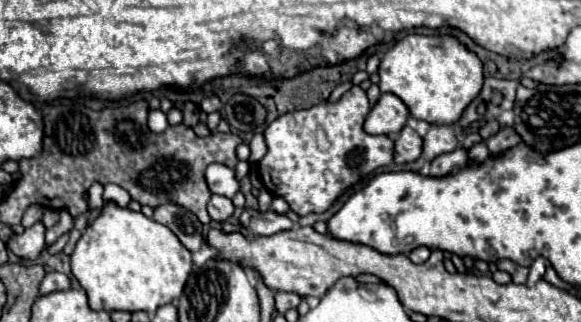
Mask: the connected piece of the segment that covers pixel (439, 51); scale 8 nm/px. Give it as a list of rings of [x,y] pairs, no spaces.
[[[411,34],[399,40],[379,64],[379,88],[399,96],[415,120],[429,124],[455,124],[467,104],[483,88],[483,64],[473,52],[451,36]]]

